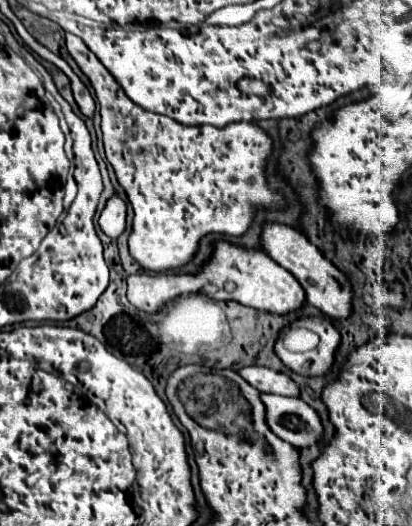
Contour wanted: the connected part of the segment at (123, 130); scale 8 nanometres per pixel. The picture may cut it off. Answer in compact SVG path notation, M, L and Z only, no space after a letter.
M67 33L67 51L79 65L79 69L91 81L100 105L101 129L105 155L115 169L119 185L125 189L129 203L133 205L133 229L129 235L129 253L149 271L167 271L185 265L197 251L199 239L207 233L221 235L241 235L250 228L255 211L259 208L279 210L283 199L271 191L265 183L263 169L265 159L271 153L271 139L255 123L229 123L227 127L183 127L165 115L155 115L135 107L123 89L111 79L111 73L95 59L87 45L77 37Z

